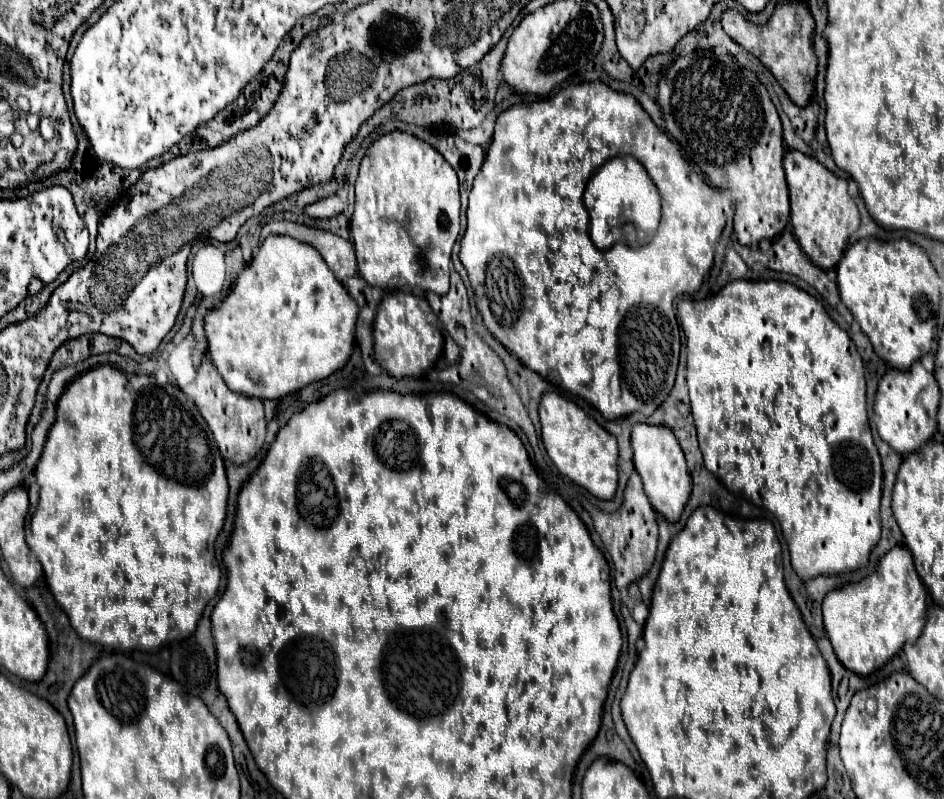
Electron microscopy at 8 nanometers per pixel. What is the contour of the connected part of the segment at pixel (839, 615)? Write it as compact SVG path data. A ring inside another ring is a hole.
M906 546L892 548L880 558L876 572L858 584L832 590L822 604L822 612L824 628L838 660L858 676L880 670L906 642L920 638L926 620L926 596L928 590L916 574Z

